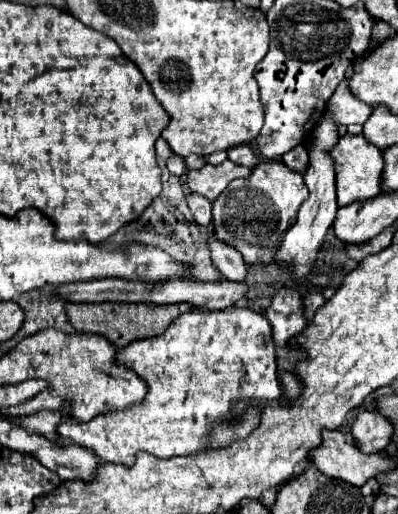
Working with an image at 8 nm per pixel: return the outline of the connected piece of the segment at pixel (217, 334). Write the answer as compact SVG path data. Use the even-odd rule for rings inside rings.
M231 306L229 310L217 312L187 312L181 314L163 334L135 340L125 348L119 348L115 362L133 370L143 378L149 394L139 404L123 410L97 414L87 424L59 424L57 434L75 442L77 446L91 450L101 462L133 466L137 452L149 452L157 458L195 454L205 448L229 446L233 440L245 438L259 424L261 410L255 406L245 408L241 422L227 422L231 416L231 402L235 400L273 400L281 398L283 390L277 378L277 352L273 344L273 328L269 320L249 308Z

